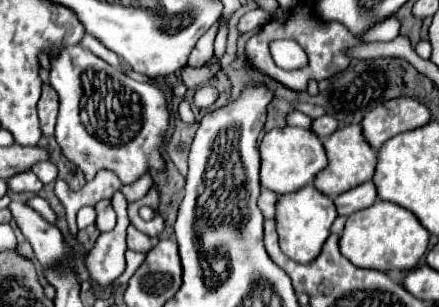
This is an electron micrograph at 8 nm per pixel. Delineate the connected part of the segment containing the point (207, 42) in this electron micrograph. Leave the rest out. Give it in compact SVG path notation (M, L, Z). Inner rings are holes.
M219 20L197 40L197 44L195 44L195 48L193 48L191 56L189 56L187 66L199 68L199 66L205 66L207 60L211 60L211 56L213 56L213 38L217 34L217 28L219 28Z

